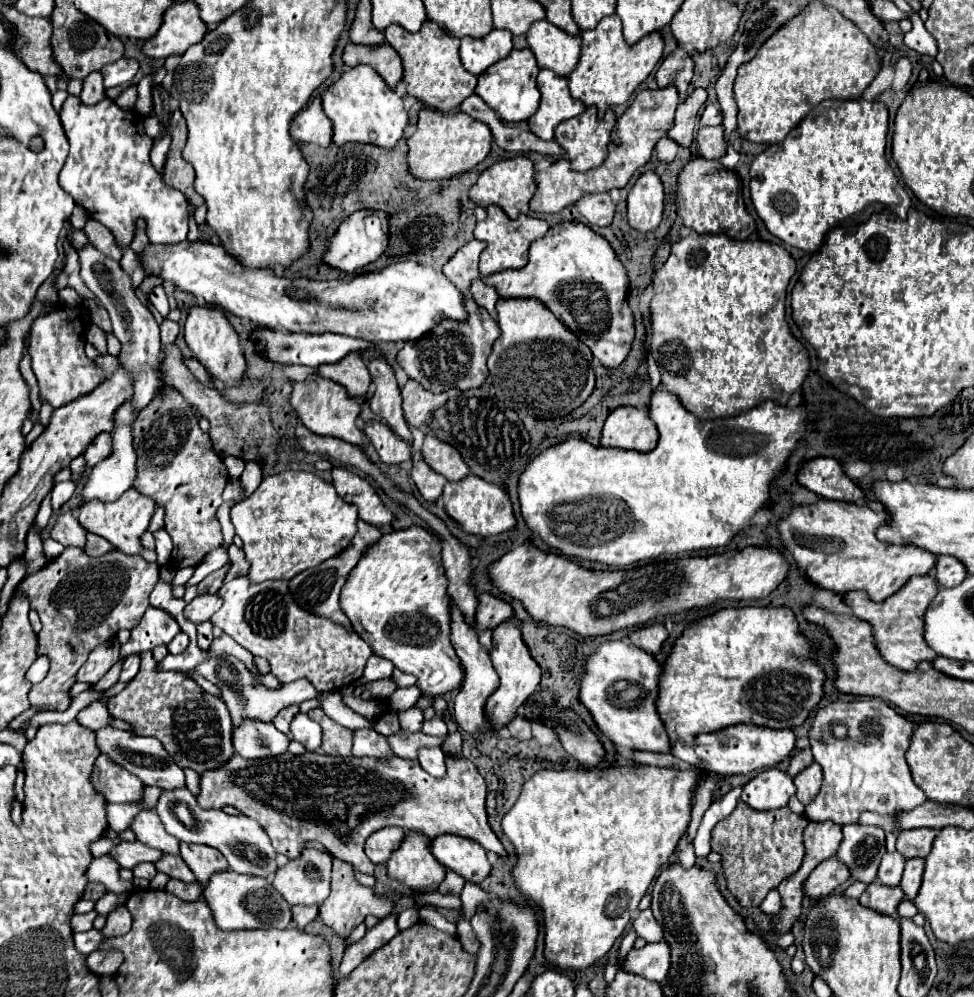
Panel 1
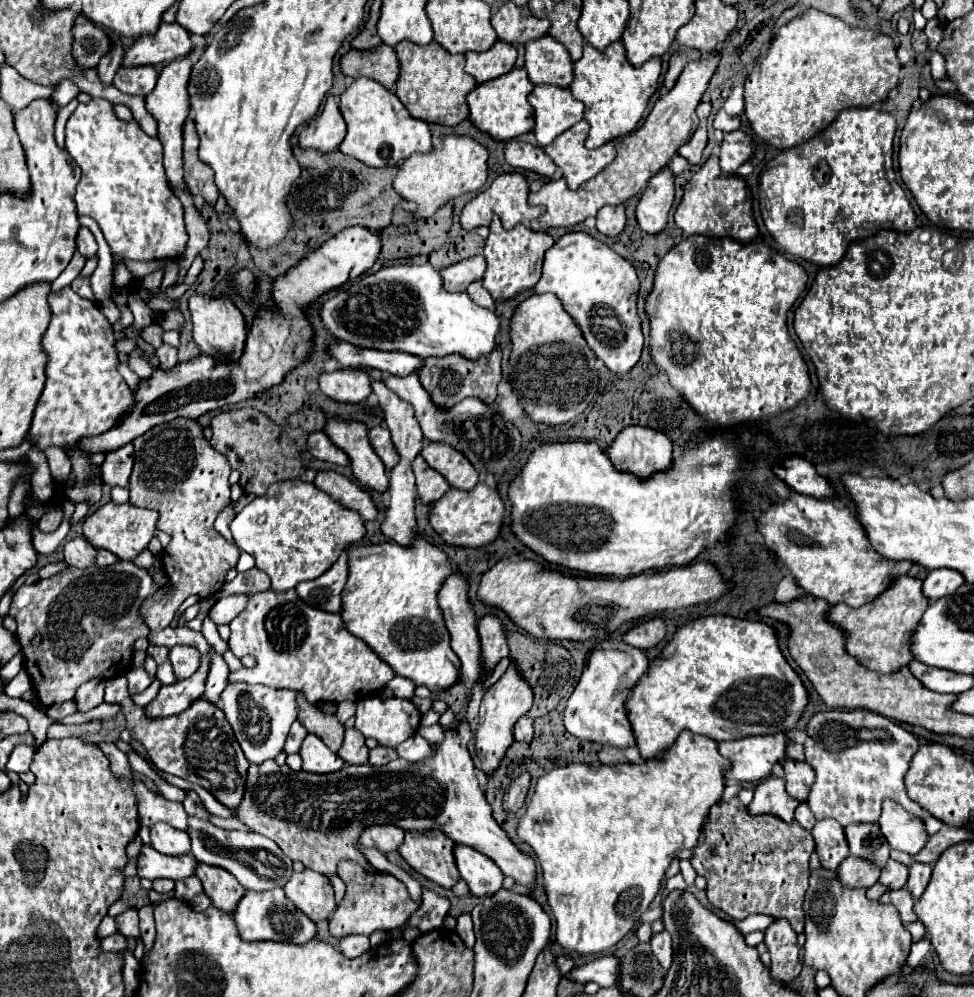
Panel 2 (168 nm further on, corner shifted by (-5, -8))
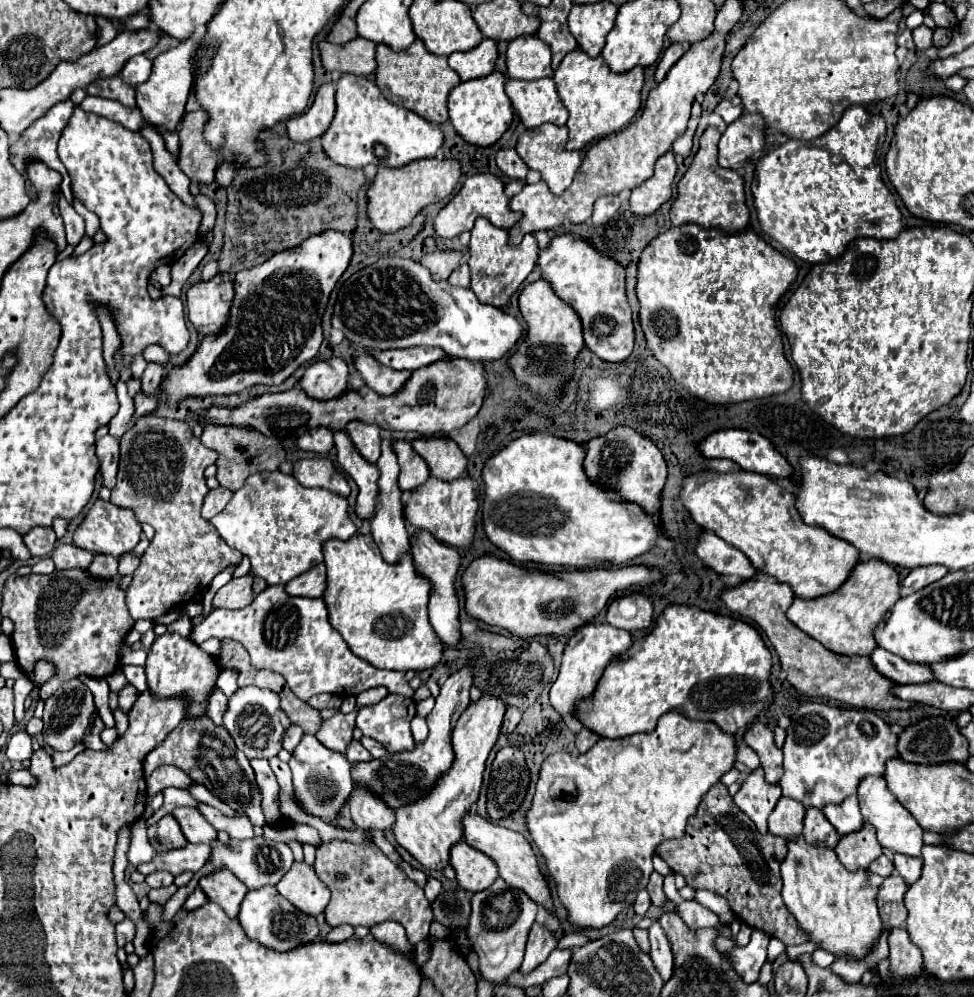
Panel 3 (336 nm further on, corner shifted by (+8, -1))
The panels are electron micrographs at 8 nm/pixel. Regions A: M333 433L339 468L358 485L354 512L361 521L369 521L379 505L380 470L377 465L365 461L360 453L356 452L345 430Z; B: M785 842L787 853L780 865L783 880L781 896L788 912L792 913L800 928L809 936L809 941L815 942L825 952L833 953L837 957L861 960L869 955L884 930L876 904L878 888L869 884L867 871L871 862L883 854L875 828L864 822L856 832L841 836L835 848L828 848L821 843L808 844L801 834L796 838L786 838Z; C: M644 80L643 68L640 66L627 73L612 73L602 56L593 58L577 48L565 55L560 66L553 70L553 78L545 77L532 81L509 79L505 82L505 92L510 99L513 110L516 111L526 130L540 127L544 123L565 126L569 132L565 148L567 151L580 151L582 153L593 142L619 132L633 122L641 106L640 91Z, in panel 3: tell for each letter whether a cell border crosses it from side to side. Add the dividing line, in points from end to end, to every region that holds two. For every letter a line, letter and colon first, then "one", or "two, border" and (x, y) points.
A: one
B: two, border (834, 848), (835, 855), (848, 869), (864, 868), (866, 870)
C: two, border (553, 78), (557, 96), (568, 113), (565, 126)

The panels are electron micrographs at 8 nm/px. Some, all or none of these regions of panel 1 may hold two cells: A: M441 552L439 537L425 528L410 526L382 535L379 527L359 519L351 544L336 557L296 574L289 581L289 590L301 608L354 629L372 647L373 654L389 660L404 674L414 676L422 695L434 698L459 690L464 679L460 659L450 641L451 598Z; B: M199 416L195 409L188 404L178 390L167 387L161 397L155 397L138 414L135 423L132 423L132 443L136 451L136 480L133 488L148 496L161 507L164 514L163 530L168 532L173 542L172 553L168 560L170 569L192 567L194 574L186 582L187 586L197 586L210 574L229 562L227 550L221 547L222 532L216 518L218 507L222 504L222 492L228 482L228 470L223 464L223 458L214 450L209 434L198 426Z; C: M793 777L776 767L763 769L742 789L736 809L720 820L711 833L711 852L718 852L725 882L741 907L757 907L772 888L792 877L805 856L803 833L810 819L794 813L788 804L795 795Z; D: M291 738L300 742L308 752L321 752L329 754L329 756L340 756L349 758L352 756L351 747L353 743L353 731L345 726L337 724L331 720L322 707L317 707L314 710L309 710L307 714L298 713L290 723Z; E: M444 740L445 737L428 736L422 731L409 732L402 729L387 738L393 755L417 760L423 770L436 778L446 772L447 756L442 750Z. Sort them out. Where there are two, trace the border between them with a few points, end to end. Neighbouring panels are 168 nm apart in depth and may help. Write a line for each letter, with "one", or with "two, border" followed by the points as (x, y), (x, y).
A: two, border (383, 535), (363, 551), (340, 590), (339, 608), (350, 627)
B: two, border (220, 547), (212, 549), (195, 567)
C: two, border (741, 799), (752, 808), (758, 810), (775, 809), (787, 805)
D: two, border (306, 715), (311, 717), (321, 728), (320, 751)
E: two, border (441, 747), (435, 745), (422, 746), (417, 750), (417, 759)

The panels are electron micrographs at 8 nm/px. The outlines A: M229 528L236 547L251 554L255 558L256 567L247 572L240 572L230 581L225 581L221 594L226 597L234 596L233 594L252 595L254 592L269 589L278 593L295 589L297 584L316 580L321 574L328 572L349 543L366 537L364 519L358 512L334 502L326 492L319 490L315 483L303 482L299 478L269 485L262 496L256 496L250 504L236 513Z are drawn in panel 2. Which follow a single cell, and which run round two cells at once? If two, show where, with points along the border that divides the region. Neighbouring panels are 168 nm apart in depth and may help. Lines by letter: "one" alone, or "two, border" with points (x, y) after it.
A: two, border (255, 567), (258, 567), (268, 577), (270, 588)

